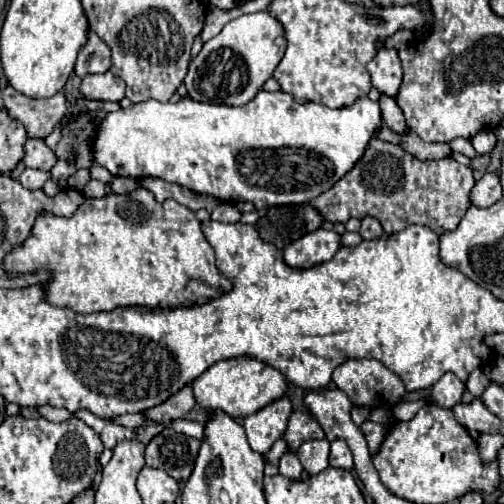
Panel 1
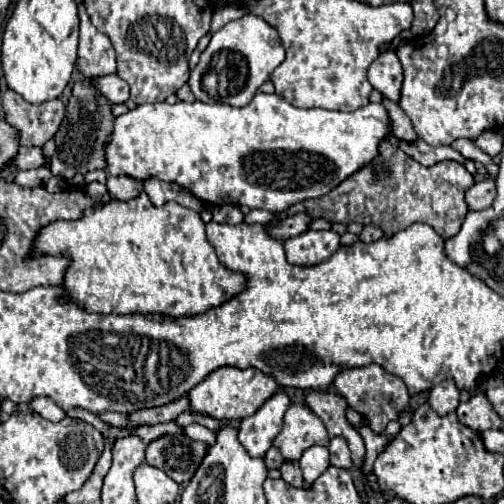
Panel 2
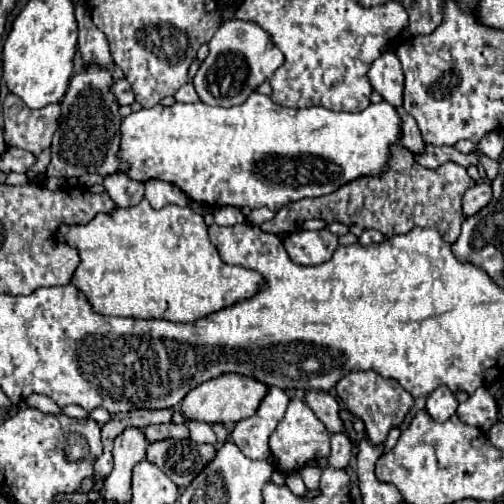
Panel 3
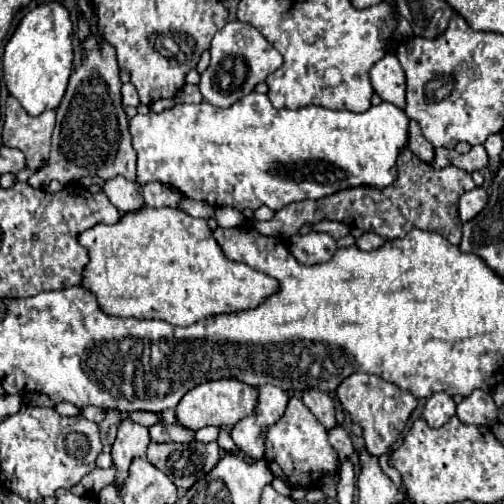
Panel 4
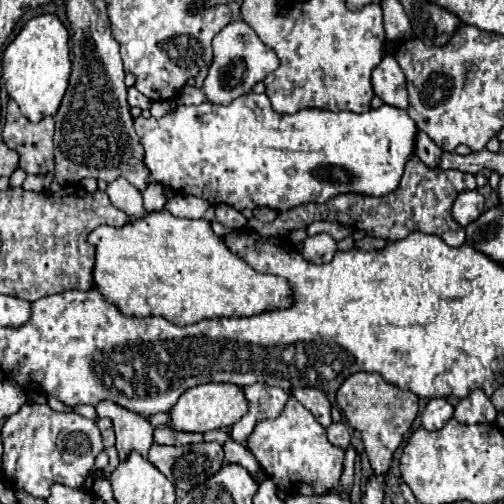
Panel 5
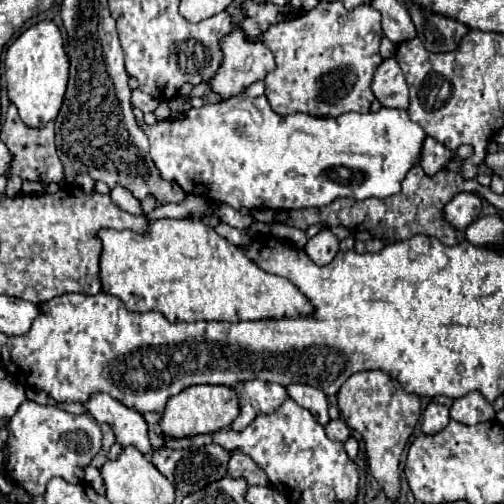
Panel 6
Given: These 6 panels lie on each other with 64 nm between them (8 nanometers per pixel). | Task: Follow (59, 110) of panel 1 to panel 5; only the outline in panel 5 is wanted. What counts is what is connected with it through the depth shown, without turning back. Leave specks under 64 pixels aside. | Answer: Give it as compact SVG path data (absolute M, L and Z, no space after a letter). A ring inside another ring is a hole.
M14 100L8 102L6 124L2 128L2 142L20 154L20 170L26 174L54 174L54 118L44 118L40 124L28 122Z

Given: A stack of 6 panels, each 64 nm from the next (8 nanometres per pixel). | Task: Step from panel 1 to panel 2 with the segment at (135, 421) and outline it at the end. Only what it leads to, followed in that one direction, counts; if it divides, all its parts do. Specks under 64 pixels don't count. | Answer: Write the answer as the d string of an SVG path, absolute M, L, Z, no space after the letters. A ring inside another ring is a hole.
M102 412L98 418L110 426L126 426L126 416L124 414L114 414L114 412Z

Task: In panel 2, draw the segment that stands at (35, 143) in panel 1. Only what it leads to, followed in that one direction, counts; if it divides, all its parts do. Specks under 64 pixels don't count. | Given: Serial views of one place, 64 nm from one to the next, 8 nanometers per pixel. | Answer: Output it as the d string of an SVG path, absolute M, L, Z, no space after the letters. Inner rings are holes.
M20 146L16 158L10 160L10 166L18 168L18 170L40 168L40 166L44 166L44 164L46 164L46 160L44 160L42 148L24 148L24 146Z

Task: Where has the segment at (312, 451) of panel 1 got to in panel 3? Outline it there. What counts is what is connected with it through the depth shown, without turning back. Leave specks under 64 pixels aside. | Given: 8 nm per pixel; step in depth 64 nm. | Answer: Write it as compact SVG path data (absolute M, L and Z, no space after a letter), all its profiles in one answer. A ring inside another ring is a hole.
M316 460L312 464L308 464L300 474L304 478L304 484L310 492L316 492L318 490L318 482L320 482L320 474L322 470L326 468L326 460Z

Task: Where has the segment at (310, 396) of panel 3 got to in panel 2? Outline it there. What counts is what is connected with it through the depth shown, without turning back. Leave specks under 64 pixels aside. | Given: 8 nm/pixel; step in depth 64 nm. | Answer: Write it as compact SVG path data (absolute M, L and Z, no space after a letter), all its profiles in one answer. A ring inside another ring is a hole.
M312 390L306 396L306 404L308 408L324 422L330 438L332 436L344 436L350 450L352 450L352 460L356 466L362 464L364 458L364 442L358 434L358 430L354 426L350 426L350 422L346 420L346 400L338 394L332 392L322 392L322 390Z

